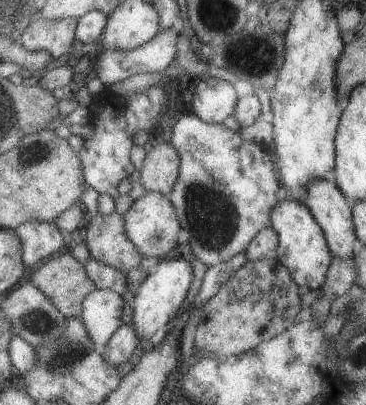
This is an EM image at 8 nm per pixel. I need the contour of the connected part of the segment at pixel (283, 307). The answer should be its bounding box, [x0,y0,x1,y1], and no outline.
[193,254,301,357]

